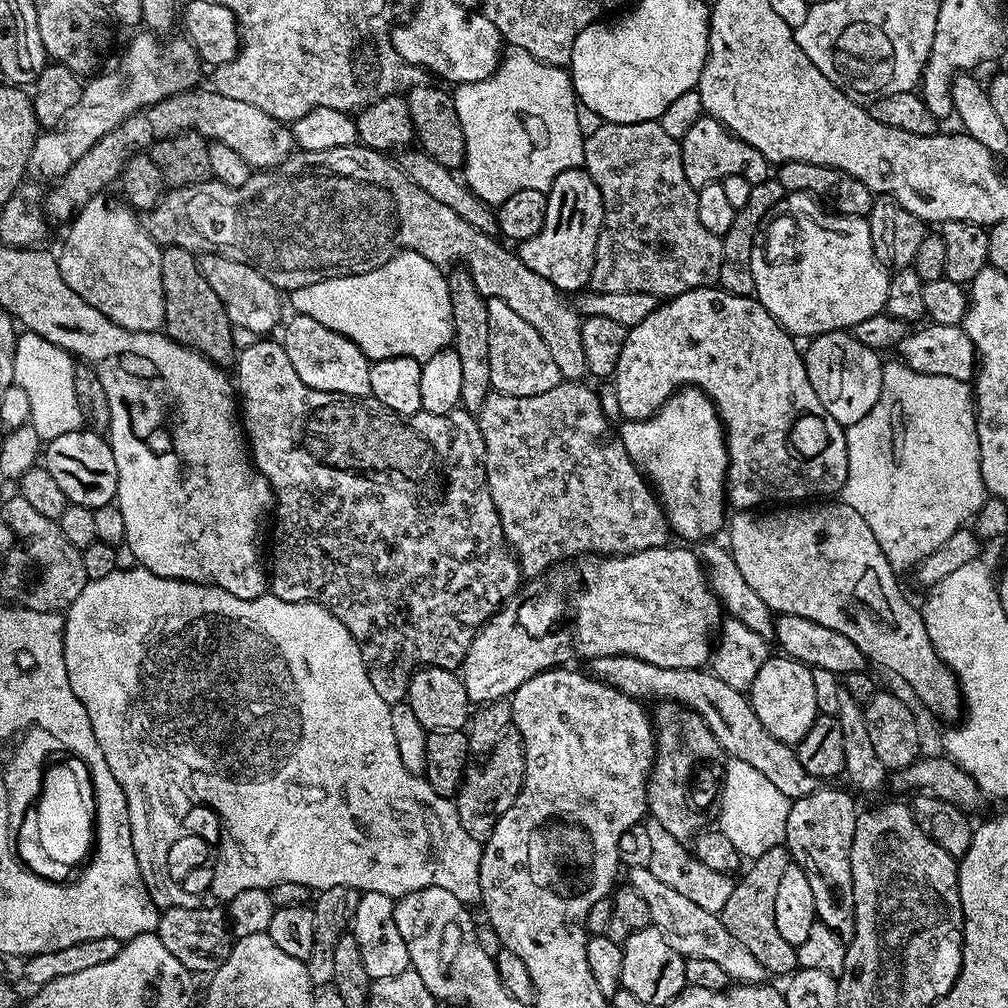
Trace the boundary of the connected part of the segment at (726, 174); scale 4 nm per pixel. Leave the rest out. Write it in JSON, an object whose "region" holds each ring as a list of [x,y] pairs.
{"region":[[[707,114],[700,116],[698,122],[694,122],[690,130],[686,130],[686,134],[679,142],[682,150],[682,170],[686,170],[686,182],[690,182],[690,186],[694,189],[699,190],[707,184],[728,182],[731,176],[741,176],[748,186],[761,184],[770,179],[768,157],[758,154],[754,146],[739,140],[713,116]]]}

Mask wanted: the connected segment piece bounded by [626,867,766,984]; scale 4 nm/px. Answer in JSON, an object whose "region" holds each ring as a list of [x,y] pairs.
{"region":[[[628,868],[627,883],[650,906],[650,918],[652,924],[678,950],[678,954],[685,958],[693,956],[694,958],[710,958],[713,962],[718,962],[722,970],[726,970],[729,981],[739,982],[741,984],[759,984],[765,979],[766,973],[762,962],[730,934],[730,930],[724,928],[723,922],[720,921],[717,913],[710,910],[702,910],[702,906],[697,906],[695,902],[690,902],[690,898],[678,894],[678,890],[673,890],[671,886],[665,886],[659,878],[654,878],[654,874],[649,868]]]}

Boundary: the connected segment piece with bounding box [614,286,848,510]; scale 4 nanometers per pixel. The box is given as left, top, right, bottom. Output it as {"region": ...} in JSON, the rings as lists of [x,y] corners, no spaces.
{"region":[[[713,286],[695,288],[682,294],[657,303],[654,314],[650,318],[642,318],[638,326],[628,329],[628,337],[622,346],[622,354],[618,358],[618,366],[614,373],[616,380],[616,408],[624,420],[649,420],[671,396],[685,386],[701,388],[716,404],[716,412],[724,421],[724,438],[728,442],[728,483],[726,500],[736,510],[756,510],[768,506],[771,500],[776,502],[808,502],[813,498],[832,498],[843,493],[844,483],[848,477],[848,443],[846,442],[845,425],[834,422],[830,410],[822,406],[822,398],[814,394],[814,386],[810,386],[810,378],[806,374],[806,366],[801,349],[796,349],[797,341],[778,323],[766,309],[762,307],[755,295],[739,296],[730,294],[726,289]]]}

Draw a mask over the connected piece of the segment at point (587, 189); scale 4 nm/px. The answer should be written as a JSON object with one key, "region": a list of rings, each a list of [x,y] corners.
{"region":[[[583,167],[558,174],[547,194],[546,222],[542,222],[542,230],[534,238],[519,241],[518,255],[534,274],[542,274],[565,294],[576,294],[592,283],[598,234],[604,227],[602,194],[598,194],[598,186],[594,186]]]}

